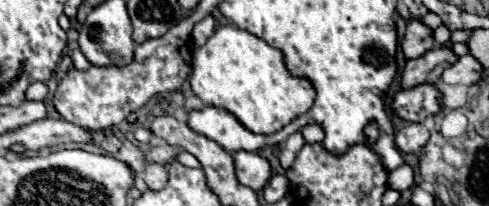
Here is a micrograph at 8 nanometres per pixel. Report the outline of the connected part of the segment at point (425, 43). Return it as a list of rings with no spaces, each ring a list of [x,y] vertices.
[[[410,20],[408,28],[404,32],[404,40],[402,40],[402,52],[408,60],[422,56],[424,52],[434,48],[434,38],[432,38],[432,30],[426,28],[420,20]]]

